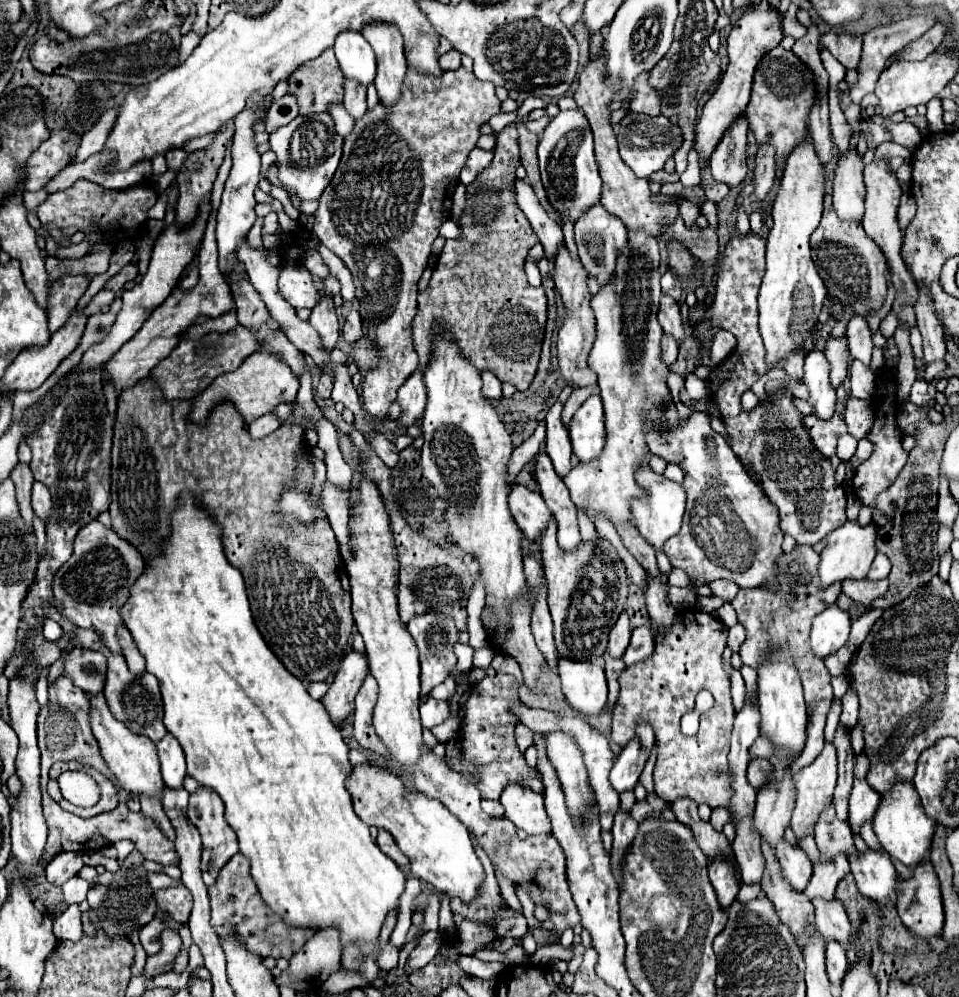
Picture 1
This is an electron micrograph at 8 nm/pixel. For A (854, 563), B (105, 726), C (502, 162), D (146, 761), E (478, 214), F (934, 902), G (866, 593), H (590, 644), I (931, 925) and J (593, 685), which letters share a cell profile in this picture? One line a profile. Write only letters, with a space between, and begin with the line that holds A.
A
B D
C E
F I
G
H
J

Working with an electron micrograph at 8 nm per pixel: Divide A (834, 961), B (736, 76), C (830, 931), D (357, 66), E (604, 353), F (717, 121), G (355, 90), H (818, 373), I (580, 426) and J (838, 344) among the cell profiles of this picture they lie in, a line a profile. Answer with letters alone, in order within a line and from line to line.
A
B F
C
D
E
G
H
I
J

